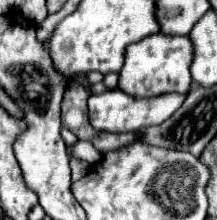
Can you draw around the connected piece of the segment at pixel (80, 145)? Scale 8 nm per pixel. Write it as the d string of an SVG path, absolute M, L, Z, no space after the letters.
M77 141L77 143L69 145L67 153L69 153L69 157L79 157L81 161L87 161L89 165L101 161L101 153L89 141Z

